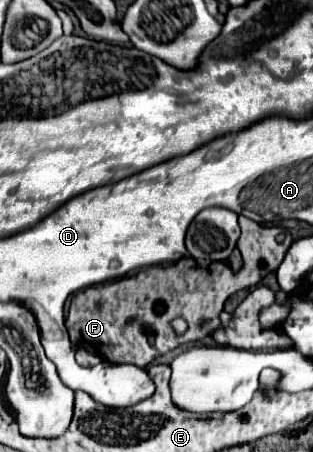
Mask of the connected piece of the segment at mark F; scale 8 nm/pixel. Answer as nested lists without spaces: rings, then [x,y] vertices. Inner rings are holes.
[[[239,217],[239,227],[241,237],[237,247],[243,255],[243,269],[239,273],[233,273],[223,263],[209,263],[203,267],[203,263],[185,257],[173,265],[147,267],[135,275],[75,293],[65,317],[65,327],[69,329],[73,345],[99,353],[111,363],[133,363],[147,367],[161,353],[167,353],[189,341],[205,339],[209,335],[207,323],[217,319],[219,327],[219,313],[225,299],[241,289],[257,285],[267,271],[277,269],[293,243],[291,235],[283,229],[261,227],[247,217]],[[127,317],[135,317],[135,321],[127,323]],[[175,317],[183,317],[189,323],[189,329],[183,335],[175,333],[171,327]]]

